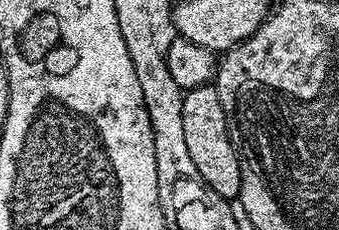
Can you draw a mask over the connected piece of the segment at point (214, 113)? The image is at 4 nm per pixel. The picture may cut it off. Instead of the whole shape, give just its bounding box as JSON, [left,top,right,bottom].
[182,82,242,201]

